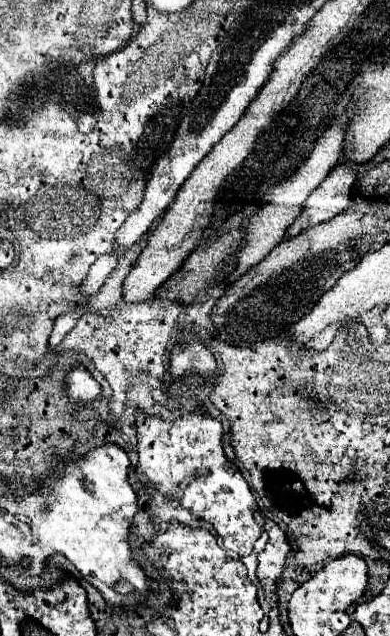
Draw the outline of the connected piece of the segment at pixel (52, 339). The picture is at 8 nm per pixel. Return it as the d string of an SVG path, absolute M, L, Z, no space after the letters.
M65 312L61 314L57 320L55 320L55 326L53 326L53 332L49 336L49 348L57 348L57 344L61 342L61 338L75 326L77 318L81 316L81 312Z

